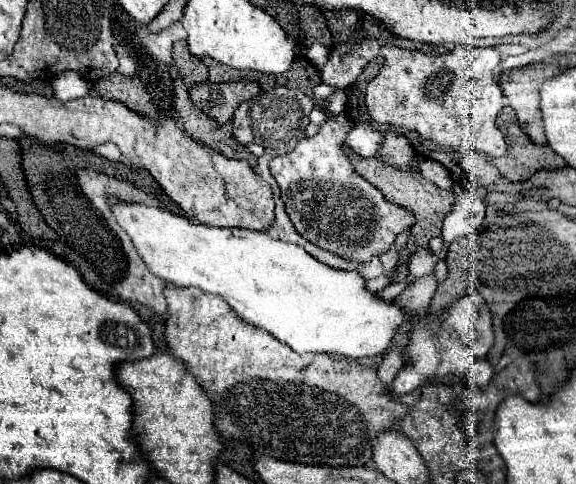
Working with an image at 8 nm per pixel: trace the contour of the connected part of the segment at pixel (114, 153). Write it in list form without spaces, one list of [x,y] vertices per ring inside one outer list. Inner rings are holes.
[[[104,143],[104,145],[100,145],[100,147],[94,147],[92,151],[94,151],[96,155],[100,155],[100,157],[110,159],[110,161],[118,161],[118,159],[120,159],[120,149],[116,149],[116,145],[112,145],[112,143]]]

